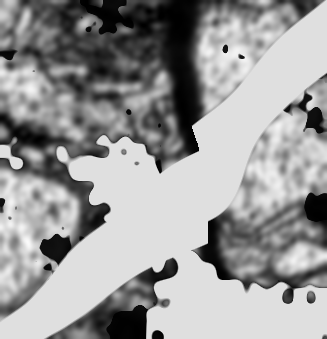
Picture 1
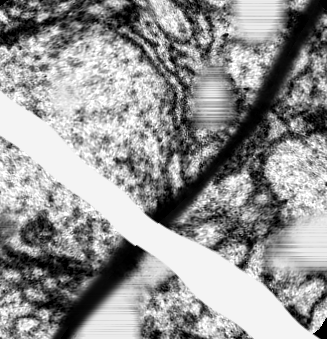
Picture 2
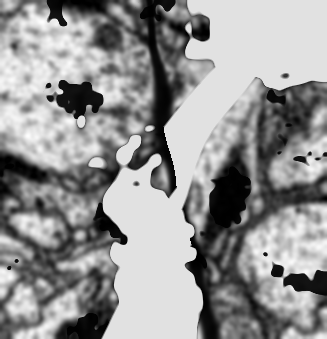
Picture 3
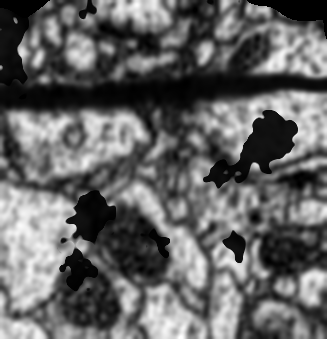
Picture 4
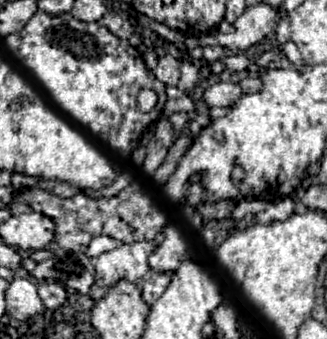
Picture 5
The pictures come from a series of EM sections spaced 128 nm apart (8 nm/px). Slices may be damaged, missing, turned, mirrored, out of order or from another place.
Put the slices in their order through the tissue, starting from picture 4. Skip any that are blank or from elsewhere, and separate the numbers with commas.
4, 5, 1, 2, 3

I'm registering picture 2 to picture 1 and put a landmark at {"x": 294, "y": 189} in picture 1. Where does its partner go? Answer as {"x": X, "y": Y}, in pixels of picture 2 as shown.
{"x": 123, "y": 58}

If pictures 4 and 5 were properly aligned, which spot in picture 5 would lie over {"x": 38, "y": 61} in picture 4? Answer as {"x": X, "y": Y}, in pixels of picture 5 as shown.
{"x": 279, "y": 37}

